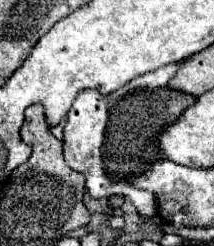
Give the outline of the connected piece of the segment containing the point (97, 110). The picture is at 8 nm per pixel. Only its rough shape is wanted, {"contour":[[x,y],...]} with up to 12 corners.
{"contour":[[82,90],[66,118],[64,158],[86,176],[90,196],[124,194],[139,215],[156,215],[151,192],[112,180],[102,142],[104,96]]}

